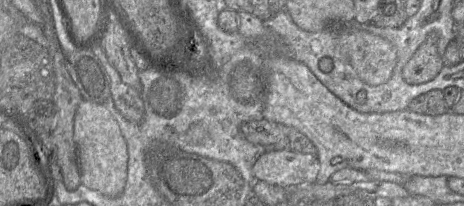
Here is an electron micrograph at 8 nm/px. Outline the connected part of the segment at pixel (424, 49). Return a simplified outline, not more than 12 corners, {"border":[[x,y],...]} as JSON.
{"border":[[428,34],[402,70],[413,85],[444,66],[437,35]]}

